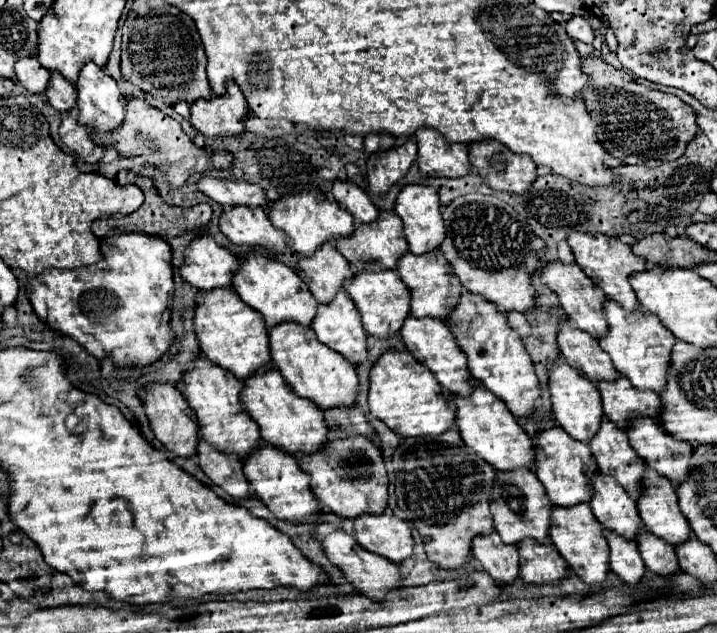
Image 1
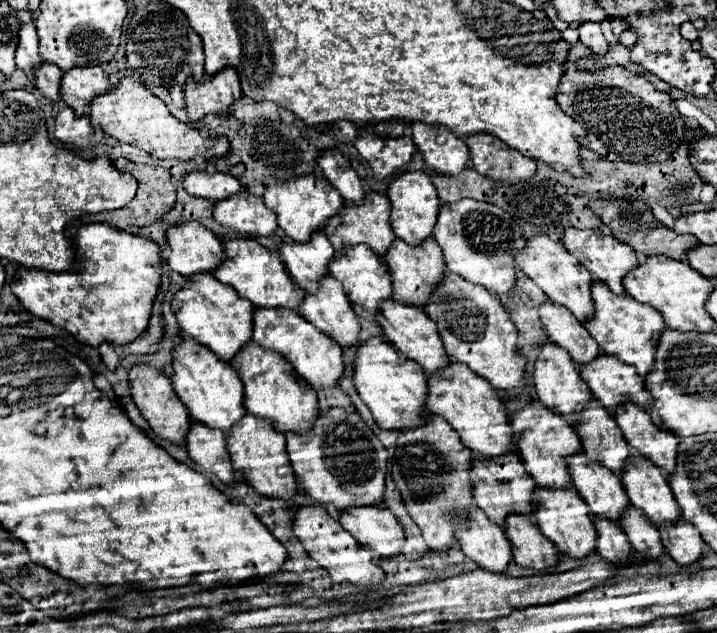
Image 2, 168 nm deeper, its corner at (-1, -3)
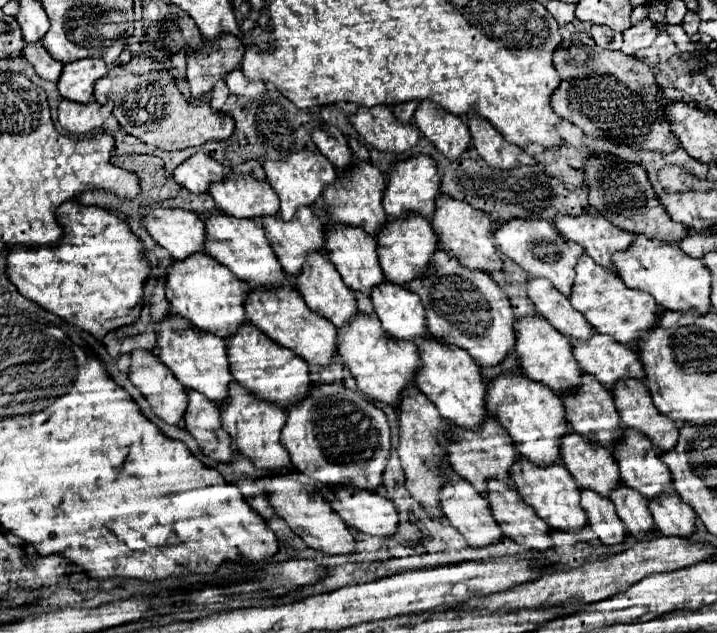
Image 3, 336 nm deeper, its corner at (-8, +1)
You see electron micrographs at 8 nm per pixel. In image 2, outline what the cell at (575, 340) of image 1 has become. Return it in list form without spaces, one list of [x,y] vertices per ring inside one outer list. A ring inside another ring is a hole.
[[[547,302],[539,308],[541,322],[547,330],[547,336],[571,354],[571,360],[577,366],[589,364],[599,356],[599,346],[587,332],[587,328],[563,306]]]

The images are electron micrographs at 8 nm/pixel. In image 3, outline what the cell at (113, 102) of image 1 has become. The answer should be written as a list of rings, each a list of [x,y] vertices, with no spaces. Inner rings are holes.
[[[82,58],[82,60],[74,60],[70,64],[64,66],[58,84],[58,92],[62,98],[72,100],[72,102],[90,102],[92,90],[94,90],[94,82],[98,78],[102,78],[108,72],[106,64],[102,60],[96,58]]]

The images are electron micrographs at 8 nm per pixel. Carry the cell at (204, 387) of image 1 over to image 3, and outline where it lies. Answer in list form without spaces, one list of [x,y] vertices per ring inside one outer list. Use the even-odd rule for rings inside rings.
[[[168,314],[156,328],[156,348],[160,360],[178,376],[184,388],[196,390],[212,402],[222,402],[226,398],[232,374],[226,356],[226,344],[222,338],[194,328],[186,318],[178,314]]]

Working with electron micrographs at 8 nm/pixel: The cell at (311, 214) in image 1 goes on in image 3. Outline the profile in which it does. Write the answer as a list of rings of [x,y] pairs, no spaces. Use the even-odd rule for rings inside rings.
[[[318,150],[296,152],[286,160],[270,160],[264,164],[264,172],[280,198],[280,218],[284,220],[292,220],[298,206],[314,206],[318,196],[322,196],[324,186],[330,186],[336,180],[336,168]]]

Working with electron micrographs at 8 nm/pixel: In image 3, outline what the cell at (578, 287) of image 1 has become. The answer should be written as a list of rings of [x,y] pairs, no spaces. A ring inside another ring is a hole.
[[[508,220],[504,224],[500,224],[496,228],[494,240],[498,244],[498,248],[510,258],[514,260],[520,268],[524,268],[530,276],[542,276],[548,278],[558,292],[562,292],[564,296],[570,296],[572,284],[574,284],[574,266],[578,262],[578,258],[584,254],[584,248],[562,238],[562,234],[556,230],[554,224],[550,224],[548,220]]]

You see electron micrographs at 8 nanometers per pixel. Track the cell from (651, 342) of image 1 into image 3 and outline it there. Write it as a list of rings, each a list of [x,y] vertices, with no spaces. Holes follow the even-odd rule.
[[[586,254],[576,264],[576,280],[572,286],[570,304],[578,312],[584,314],[584,318],[594,326],[596,332],[610,334],[620,344],[624,344],[632,350],[636,350],[638,338],[658,322],[660,312],[662,312],[650,294],[628,288],[622,280],[618,280],[618,276],[610,268],[606,270],[606,268],[598,266]]]

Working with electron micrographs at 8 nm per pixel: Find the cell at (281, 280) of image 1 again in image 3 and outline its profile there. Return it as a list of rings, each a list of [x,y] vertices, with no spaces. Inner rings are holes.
[[[212,210],[198,216],[206,226],[206,252],[220,264],[228,266],[242,282],[250,286],[280,286],[290,282],[282,272],[280,262],[264,236],[264,230],[254,220],[234,220],[234,216],[226,216],[222,210]]]

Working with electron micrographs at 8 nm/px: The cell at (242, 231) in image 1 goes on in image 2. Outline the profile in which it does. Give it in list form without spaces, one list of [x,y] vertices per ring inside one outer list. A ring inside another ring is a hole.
[[[249,192],[231,196],[213,208],[213,218],[241,236],[271,236],[277,232],[277,216],[265,208],[263,200],[253,198]]]

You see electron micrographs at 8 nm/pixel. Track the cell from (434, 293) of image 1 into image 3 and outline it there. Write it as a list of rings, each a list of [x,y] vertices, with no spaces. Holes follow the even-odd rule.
[[[406,216],[406,220],[386,220],[386,228],[378,232],[376,242],[378,242],[378,260],[384,270],[384,278],[400,286],[414,280],[420,272],[428,268],[428,262],[436,252],[438,244],[430,222],[422,220],[422,216]]]

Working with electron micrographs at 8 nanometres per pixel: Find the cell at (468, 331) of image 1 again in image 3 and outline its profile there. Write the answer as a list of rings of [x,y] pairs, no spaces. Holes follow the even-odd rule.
[[[438,248],[430,260],[426,276],[418,276],[418,280],[412,280],[406,288],[418,294],[426,308],[428,334],[446,344],[468,350],[478,366],[496,366],[514,348],[516,316],[508,296],[490,278],[490,274],[464,268],[458,258],[446,256],[446,252]]]

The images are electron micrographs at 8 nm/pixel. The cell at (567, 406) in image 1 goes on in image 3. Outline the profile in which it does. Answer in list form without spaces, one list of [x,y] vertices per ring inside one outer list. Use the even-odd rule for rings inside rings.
[[[530,312],[514,322],[514,334],[516,334],[516,354],[520,360],[520,366],[524,374],[536,382],[542,382],[550,386],[554,392],[564,394],[570,392],[572,388],[578,388],[582,380],[582,372],[578,368],[578,362],[572,354],[570,338],[560,334],[548,320],[542,320],[538,312]]]

